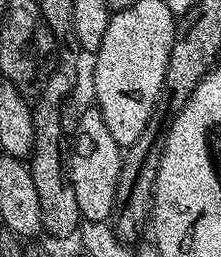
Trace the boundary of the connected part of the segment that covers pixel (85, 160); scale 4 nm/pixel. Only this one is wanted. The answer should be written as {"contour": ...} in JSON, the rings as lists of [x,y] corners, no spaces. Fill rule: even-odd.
{"contour":[[[97,107],[84,108],[80,122],[69,145],[69,172],[73,183],[73,195],[77,195],[79,216],[84,222],[107,221],[115,206],[117,183],[121,175],[124,150],[113,139],[105,119]]]}

